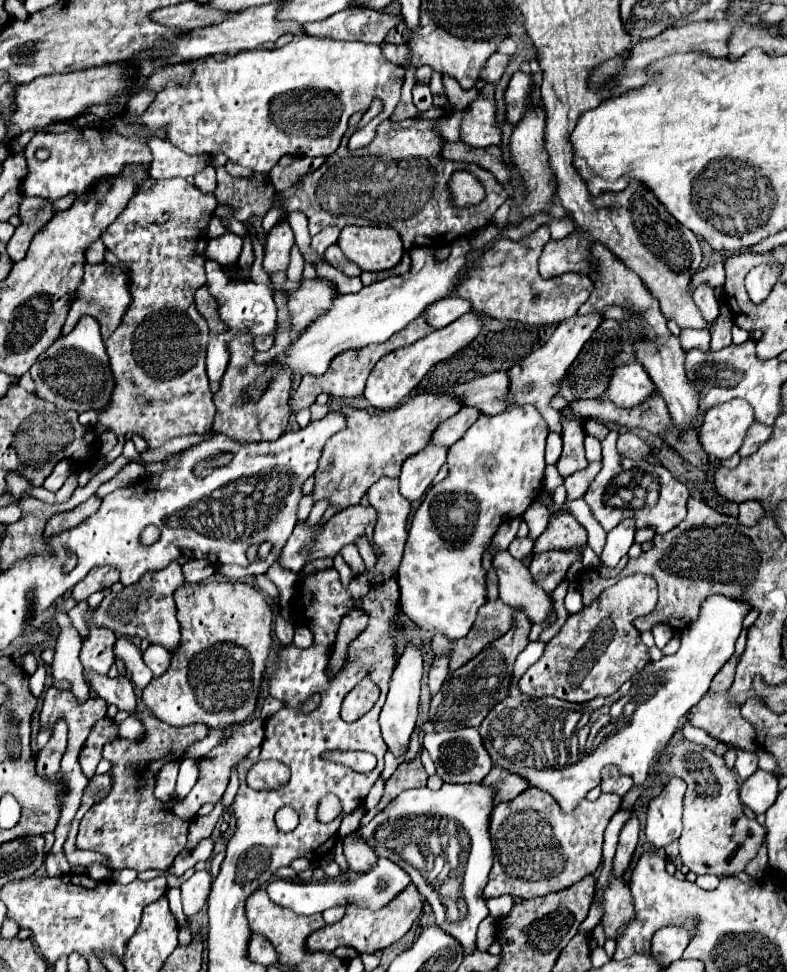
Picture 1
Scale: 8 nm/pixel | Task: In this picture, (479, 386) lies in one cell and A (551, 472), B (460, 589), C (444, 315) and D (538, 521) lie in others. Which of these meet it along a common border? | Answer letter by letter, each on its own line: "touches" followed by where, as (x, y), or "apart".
A: apart
B: touches (497, 412)
C: apart
D: apart

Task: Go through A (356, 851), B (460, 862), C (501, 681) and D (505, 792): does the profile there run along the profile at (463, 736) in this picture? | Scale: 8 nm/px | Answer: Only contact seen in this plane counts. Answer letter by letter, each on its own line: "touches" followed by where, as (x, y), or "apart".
A: apart
B: touches (462, 783)
C: touches (456, 729)
D: touches (488, 773)

